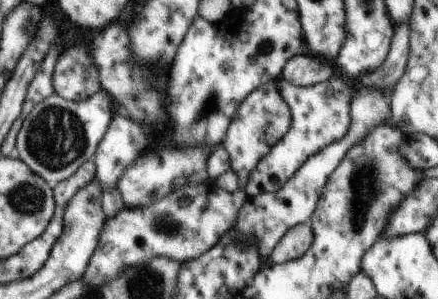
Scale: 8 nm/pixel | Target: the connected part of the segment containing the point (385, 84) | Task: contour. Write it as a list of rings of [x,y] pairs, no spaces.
[[[403,21],[403,25],[394,26],[394,34],[390,43],[387,59],[379,69],[373,70],[361,77],[362,87],[392,91],[395,84],[406,70],[409,55],[409,35],[411,35],[410,21]]]

